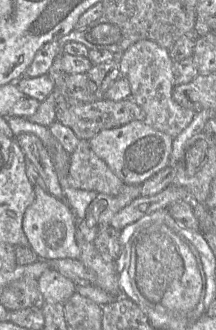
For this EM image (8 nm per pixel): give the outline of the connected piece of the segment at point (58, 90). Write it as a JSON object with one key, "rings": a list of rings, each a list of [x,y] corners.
{"rings":[[[62,53],[56,57],[47,73],[54,82],[52,93],[56,101],[56,120],[62,125],[70,128],[79,140],[90,140],[102,130],[120,127],[134,120],[144,121],[144,111],[132,100],[132,98],[121,101],[100,99],[95,102],[81,102],[68,96],[65,84],[65,77],[67,74],[62,69],[61,58]]]}

